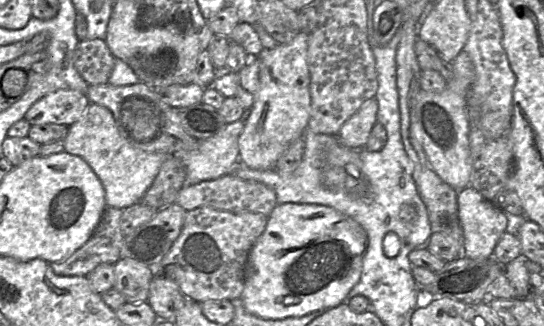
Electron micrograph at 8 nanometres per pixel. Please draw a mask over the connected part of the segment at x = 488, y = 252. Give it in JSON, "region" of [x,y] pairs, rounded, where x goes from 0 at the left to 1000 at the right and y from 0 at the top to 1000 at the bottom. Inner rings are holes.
{"region":[[[868,571],[844,583],[840,617],[853,721],[853,782],[871,798],[893,798],[908,788],[908,764],[932,699],[928,650],[897,620]]]}

